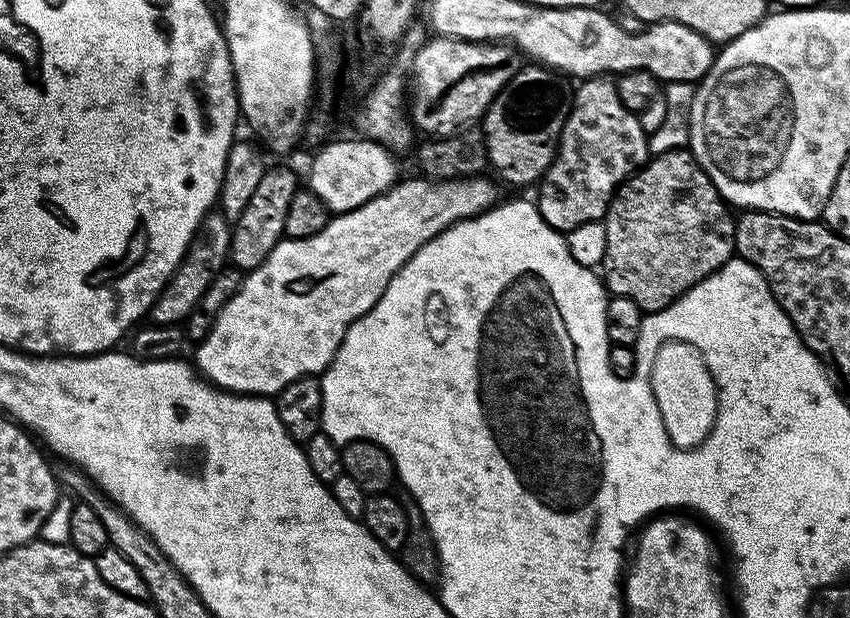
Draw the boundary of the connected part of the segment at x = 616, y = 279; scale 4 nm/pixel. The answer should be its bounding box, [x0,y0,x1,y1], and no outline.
[602,147,736,314]

